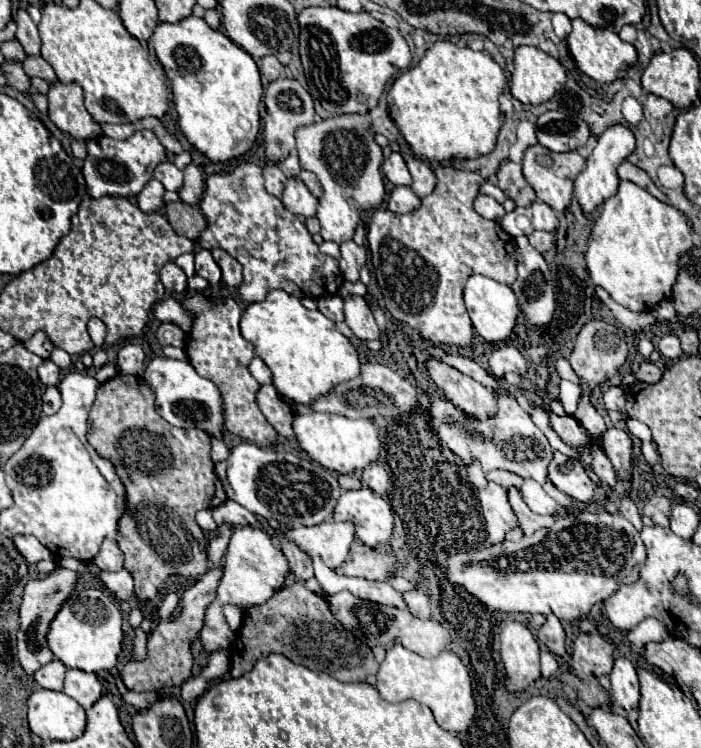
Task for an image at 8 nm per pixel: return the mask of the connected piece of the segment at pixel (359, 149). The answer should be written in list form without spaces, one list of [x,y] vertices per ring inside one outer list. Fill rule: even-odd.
[[[343,114],[335,118],[327,118],[319,124],[311,124],[299,128],[295,132],[297,152],[301,160],[301,168],[317,174],[325,194],[319,198],[317,218],[321,222],[323,240],[331,242],[347,242],[353,238],[353,232],[359,222],[359,212],[375,208],[385,198],[385,186],[369,178],[381,178],[381,146],[375,144],[373,132],[369,130],[369,122],[361,114]]]

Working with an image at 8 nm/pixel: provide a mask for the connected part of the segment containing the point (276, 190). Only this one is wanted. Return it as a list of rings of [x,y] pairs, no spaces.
[[[267,164],[263,168],[263,178],[265,178],[265,188],[269,194],[281,198],[283,192],[283,182],[285,182],[285,174],[279,170],[279,166],[275,164]]]

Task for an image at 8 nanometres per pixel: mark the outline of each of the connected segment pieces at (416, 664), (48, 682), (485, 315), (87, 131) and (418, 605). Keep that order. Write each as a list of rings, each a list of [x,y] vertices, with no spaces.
[[[395,644],[391,650],[387,650],[387,656],[379,666],[377,690],[387,702],[403,702],[413,698],[429,706],[435,722],[447,732],[465,732],[477,714],[469,670],[455,652],[447,650],[437,658],[423,658],[415,652],[409,652],[401,644]]]
[[[53,660],[35,672],[35,680],[39,686],[43,686],[47,690],[63,690],[65,672],[67,672],[65,664],[59,660]]]
[[[475,274],[465,284],[465,306],[467,306],[475,332],[485,342],[501,342],[511,336],[517,314],[519,314],[519,306],[517,306],[517,296],[513,296],[513,290],[509,286],[499,284],[487,276]]]
[[[59,80],[49,82],[49,118],[61,130],[73,138],[99,138],[99,124],[87,114],[83,106],[83,90],[79,84],[63,84]]]
[[[411,590],[411,592],[405,592],[403,594],[407,606],[409,606],[409,612],[417,618],[431,618],[431,606],[429,606],[429,596],[419,592],[419,590]]]

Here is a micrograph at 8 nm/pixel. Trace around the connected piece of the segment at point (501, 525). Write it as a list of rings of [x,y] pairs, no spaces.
[[[489,482],[485,488],[479,490],[479,502],[485,516],[489,540],[493,544],[503,542],[505,534],[517,528],[517,516],[509,506],[507,490],[495,482]]]

